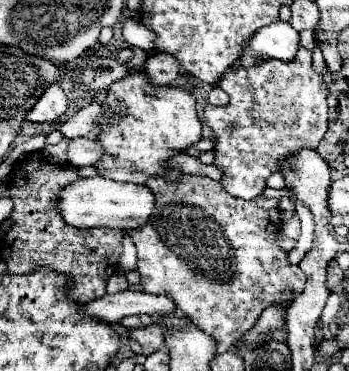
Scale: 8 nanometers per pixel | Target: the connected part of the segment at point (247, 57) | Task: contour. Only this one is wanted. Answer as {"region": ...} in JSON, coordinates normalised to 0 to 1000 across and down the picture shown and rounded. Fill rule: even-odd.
{"region":[[[782,59],[771,70],[754,70],[702,113],[702,135],[685,156],[685,173],[696,183],[736,178],[736,167],[754,151],[794,156],[794,162],[840,162],[857,124],[857,92],[840,81],[828,59]]]}

